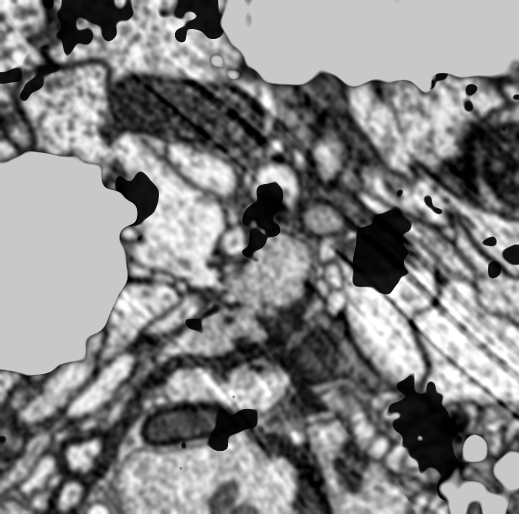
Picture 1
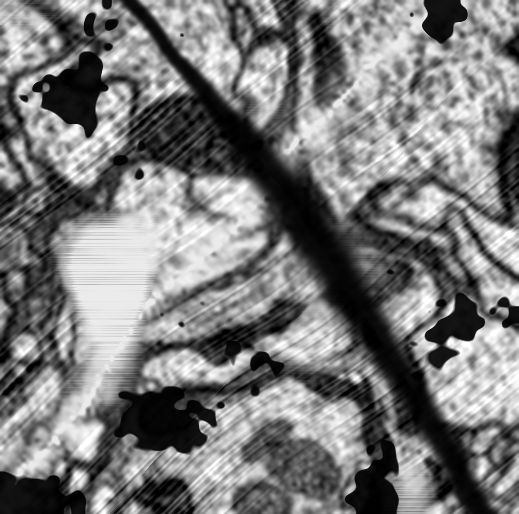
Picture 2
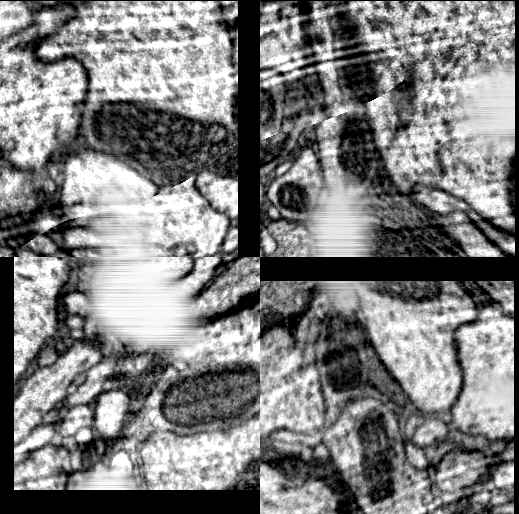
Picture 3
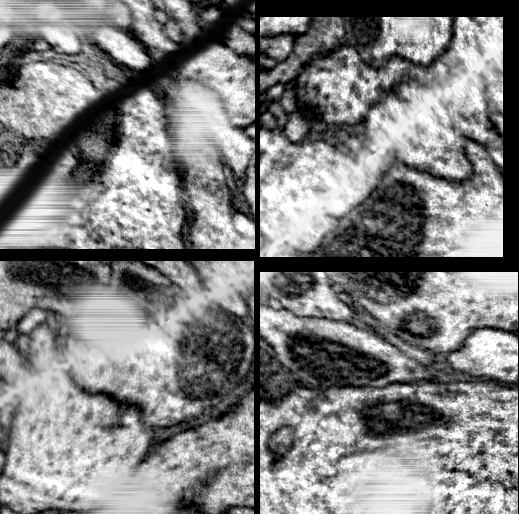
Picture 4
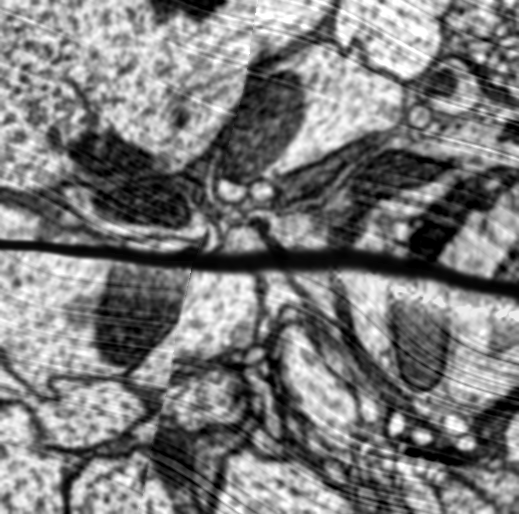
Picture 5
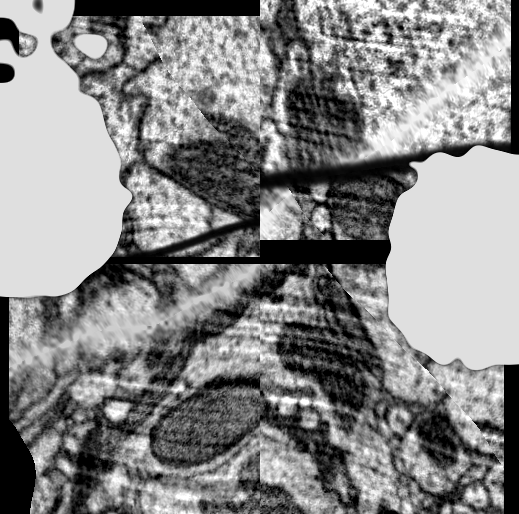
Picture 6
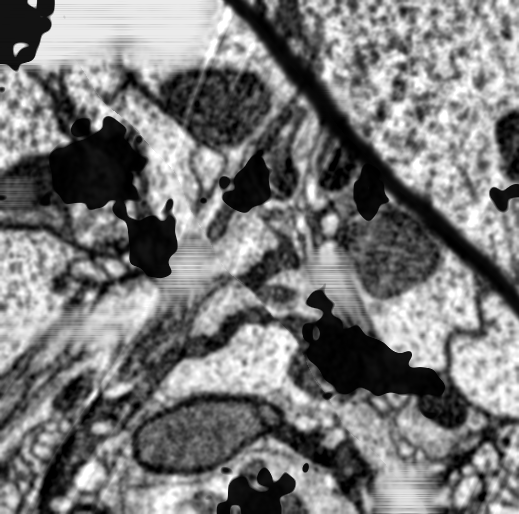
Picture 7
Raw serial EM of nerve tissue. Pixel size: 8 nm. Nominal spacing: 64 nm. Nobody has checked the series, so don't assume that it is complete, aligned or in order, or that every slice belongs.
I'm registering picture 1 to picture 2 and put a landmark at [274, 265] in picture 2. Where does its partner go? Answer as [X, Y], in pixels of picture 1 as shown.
[249, 265]

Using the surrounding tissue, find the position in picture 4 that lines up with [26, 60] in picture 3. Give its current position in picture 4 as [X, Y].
[462, 118]

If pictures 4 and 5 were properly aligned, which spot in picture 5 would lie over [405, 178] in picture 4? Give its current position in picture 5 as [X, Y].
[118, 370]

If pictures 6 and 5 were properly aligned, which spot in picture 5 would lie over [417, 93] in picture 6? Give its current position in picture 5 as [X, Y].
[102, 79]

